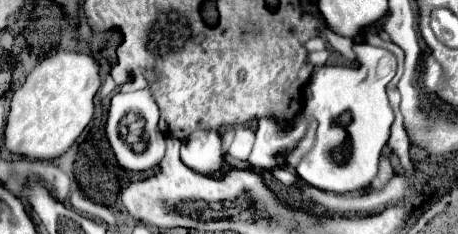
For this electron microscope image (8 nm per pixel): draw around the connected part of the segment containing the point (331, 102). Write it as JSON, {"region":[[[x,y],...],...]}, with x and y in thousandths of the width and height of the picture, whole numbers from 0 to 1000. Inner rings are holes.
{"region":[[[775,184],[771,218],[788,269],[784,295],[701,295],[679,355],[683,415],[670,440],[670,500],[697,517],[692,594],[688,628],[648,705],[666,782],[727,825],[788,816],[810,782],[862,504],[843,402],[845,355],[867,303],[862,235],[806,184]],[[731,637],[749,637],[749,654],[758,637],[753,671],[731,679]]]}

